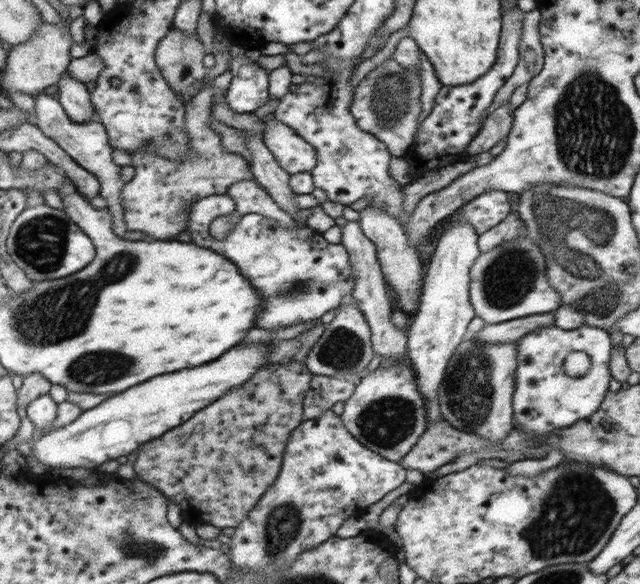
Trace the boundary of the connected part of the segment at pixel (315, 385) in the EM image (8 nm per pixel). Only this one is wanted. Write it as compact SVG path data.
M314 375L302 404L304 421L322 416L336 402L347 401L352 396L355 386L354 379Z

